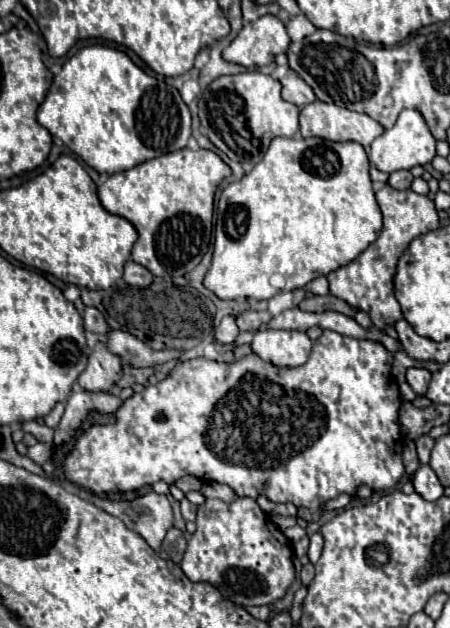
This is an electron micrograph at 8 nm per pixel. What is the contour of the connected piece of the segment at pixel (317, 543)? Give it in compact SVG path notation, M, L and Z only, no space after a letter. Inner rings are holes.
M317 531L309 537L309 548L307 556L312 564L315 564L321 556L323 548L323 537Z

